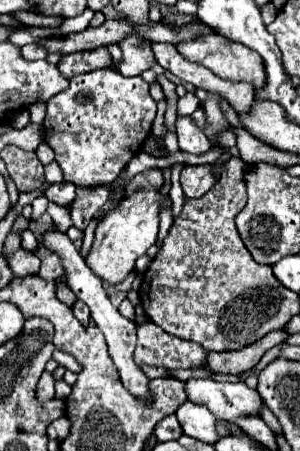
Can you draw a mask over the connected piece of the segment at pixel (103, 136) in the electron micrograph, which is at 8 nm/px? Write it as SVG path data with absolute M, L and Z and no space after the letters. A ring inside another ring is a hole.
M112 67L72 77L70 87L54 95L46 107L46 119L42 123L44 141L52 147L56 155L54 161L60 165L64 179L78 187L110 185L128 165L128 161L142 151L142 145L148 139L152 121L156 117L156 103L150 97L148 83L142 77L124 77Z

